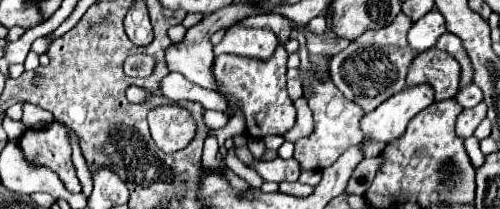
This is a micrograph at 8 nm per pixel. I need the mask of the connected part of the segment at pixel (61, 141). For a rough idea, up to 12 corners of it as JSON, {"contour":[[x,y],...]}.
{"contour":[[67,127],[27,129],[19,137],[25,159],[49,167],[67,191],[81,183],[71,163]]}

